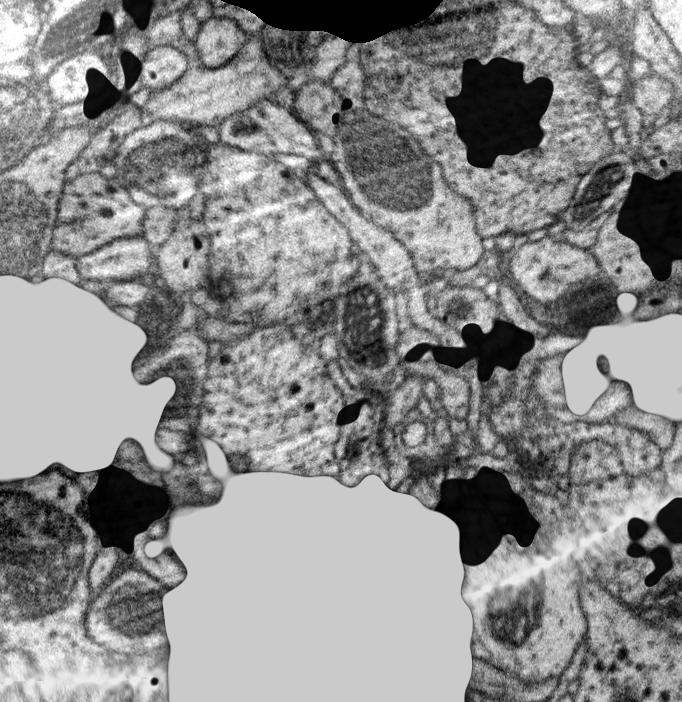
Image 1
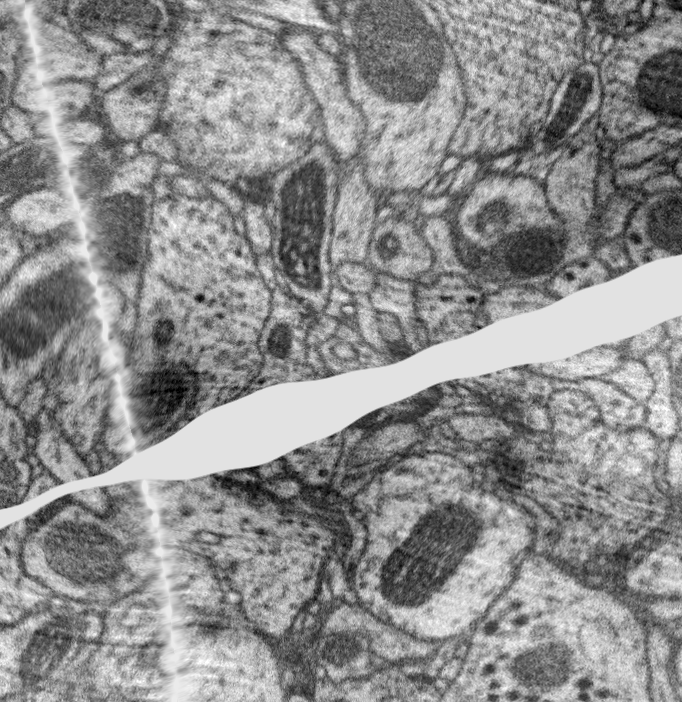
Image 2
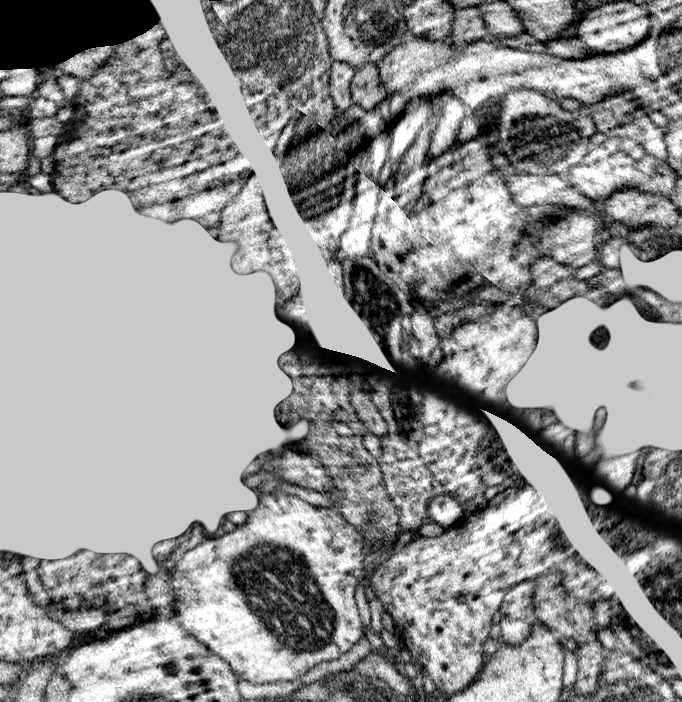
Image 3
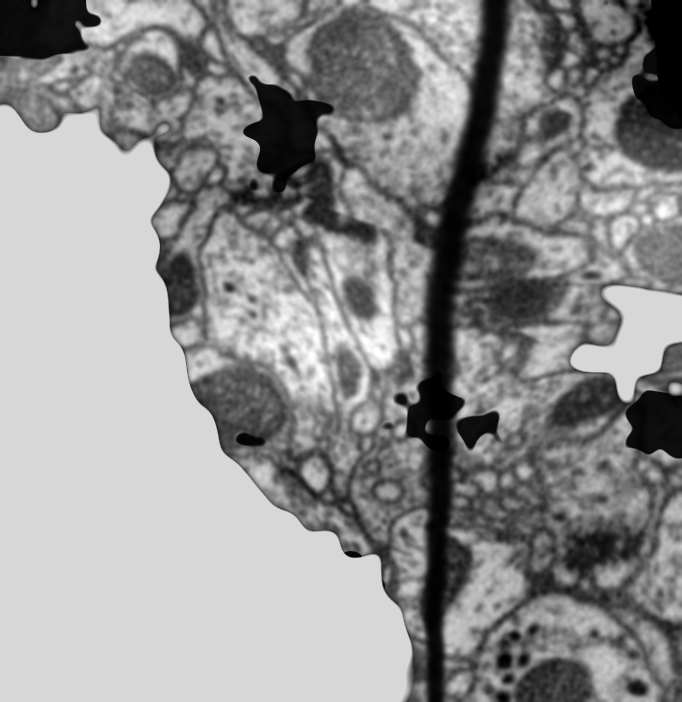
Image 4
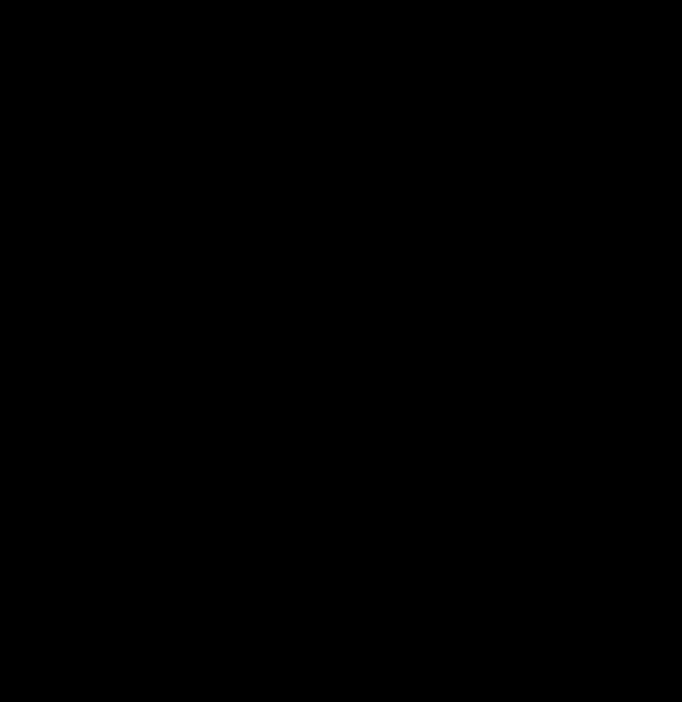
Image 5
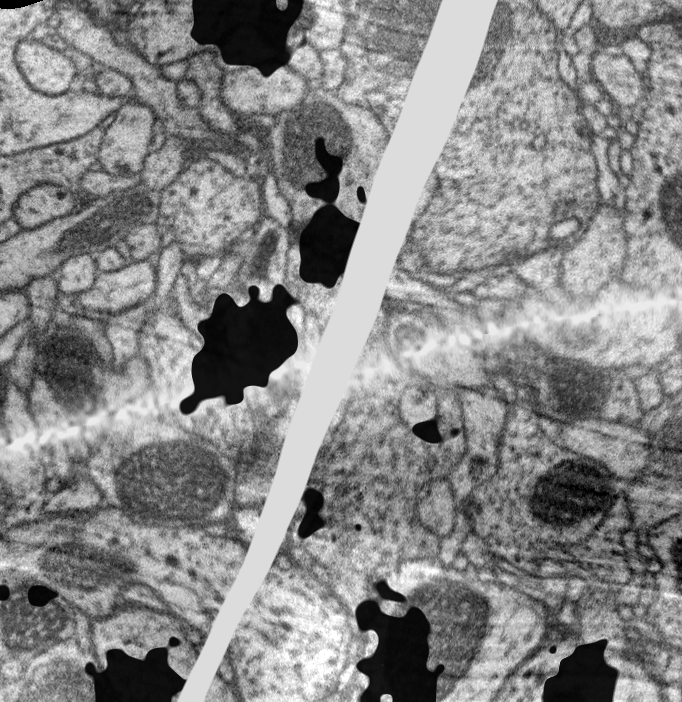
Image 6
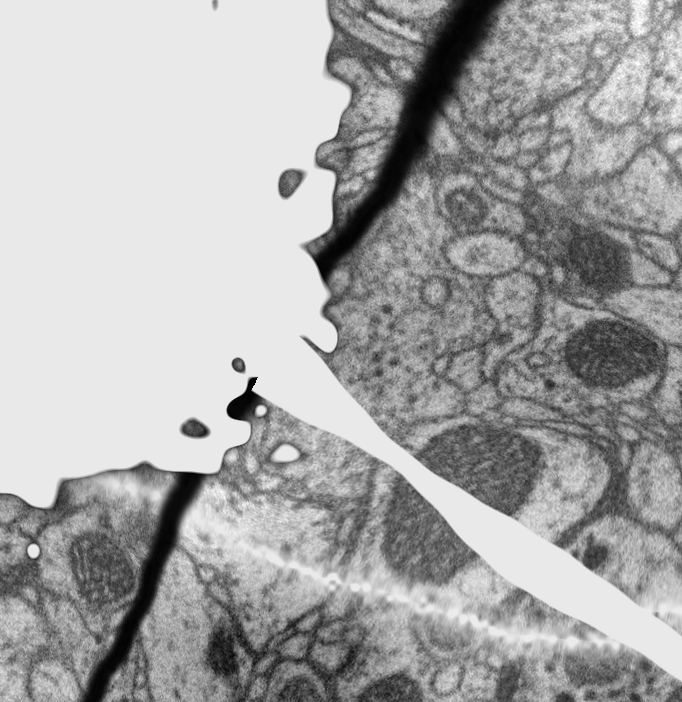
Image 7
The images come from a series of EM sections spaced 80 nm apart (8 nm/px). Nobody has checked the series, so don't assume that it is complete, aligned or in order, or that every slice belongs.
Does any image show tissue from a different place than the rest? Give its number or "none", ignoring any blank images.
none

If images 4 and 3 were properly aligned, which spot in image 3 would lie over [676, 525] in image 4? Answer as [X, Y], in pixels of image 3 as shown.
[9, 588]

